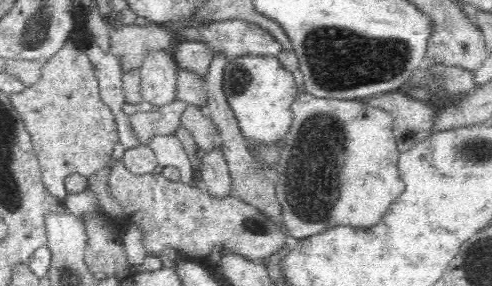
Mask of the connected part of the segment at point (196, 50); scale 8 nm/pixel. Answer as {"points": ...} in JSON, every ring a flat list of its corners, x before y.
{"points":[[185,40,177,46,177,51,172,51,178,68,181,70,192,70,195,74,205,77,211,61,212,50,198,40]]}

